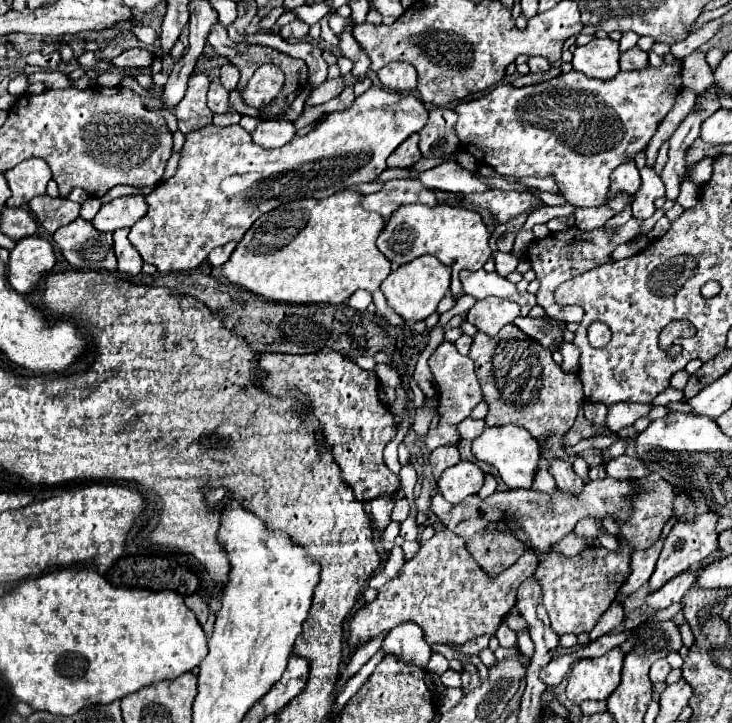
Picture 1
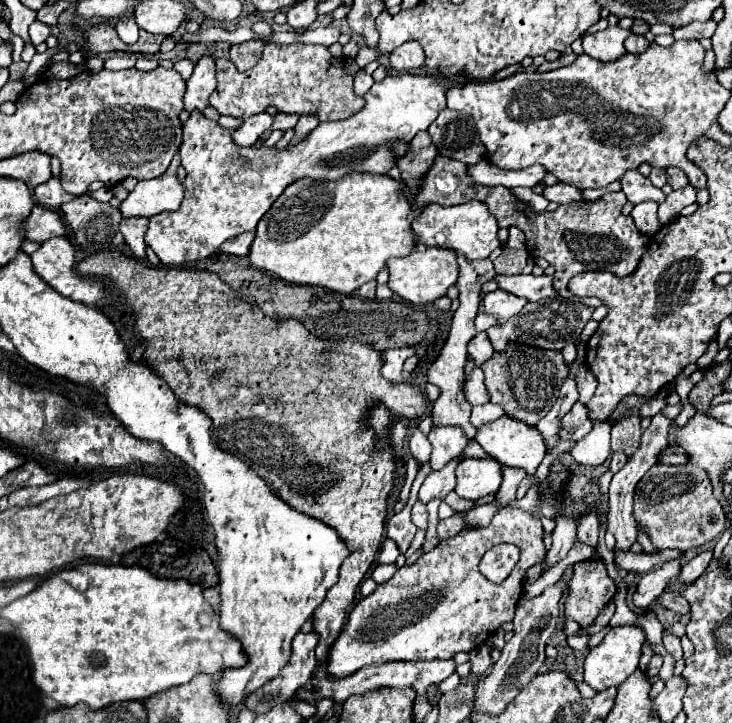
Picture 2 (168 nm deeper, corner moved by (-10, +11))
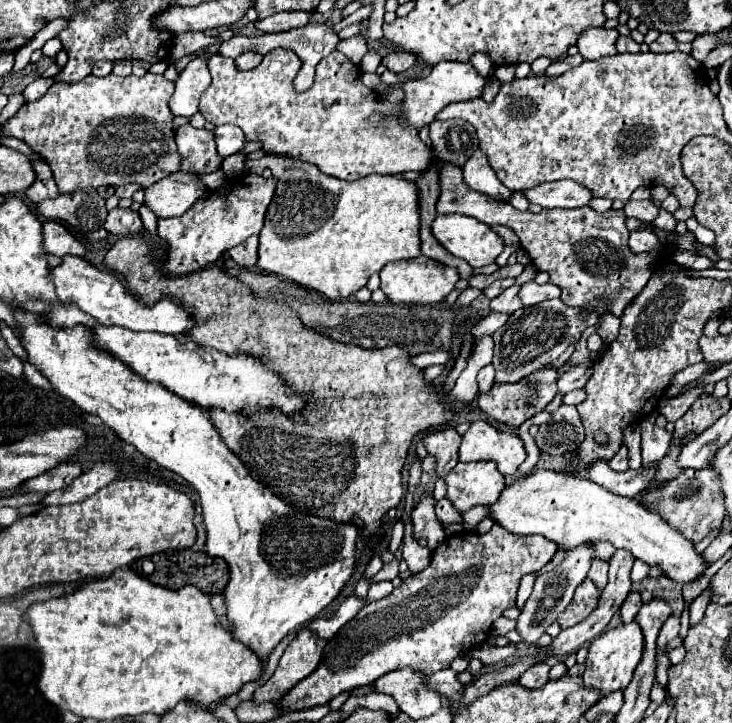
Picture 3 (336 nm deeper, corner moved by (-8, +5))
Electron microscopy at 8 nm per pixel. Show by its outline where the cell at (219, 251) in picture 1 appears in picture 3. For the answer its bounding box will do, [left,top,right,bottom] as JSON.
[228,236,258,268]

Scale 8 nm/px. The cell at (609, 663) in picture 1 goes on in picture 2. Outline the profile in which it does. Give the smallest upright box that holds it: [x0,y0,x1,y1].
[584,626,646,690]

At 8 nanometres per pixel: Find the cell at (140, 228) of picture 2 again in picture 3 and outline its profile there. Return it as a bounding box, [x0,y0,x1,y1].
[106,208,142,236]

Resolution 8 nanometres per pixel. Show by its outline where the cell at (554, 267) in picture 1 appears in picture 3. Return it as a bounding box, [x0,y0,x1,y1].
[436,164,656,318]

